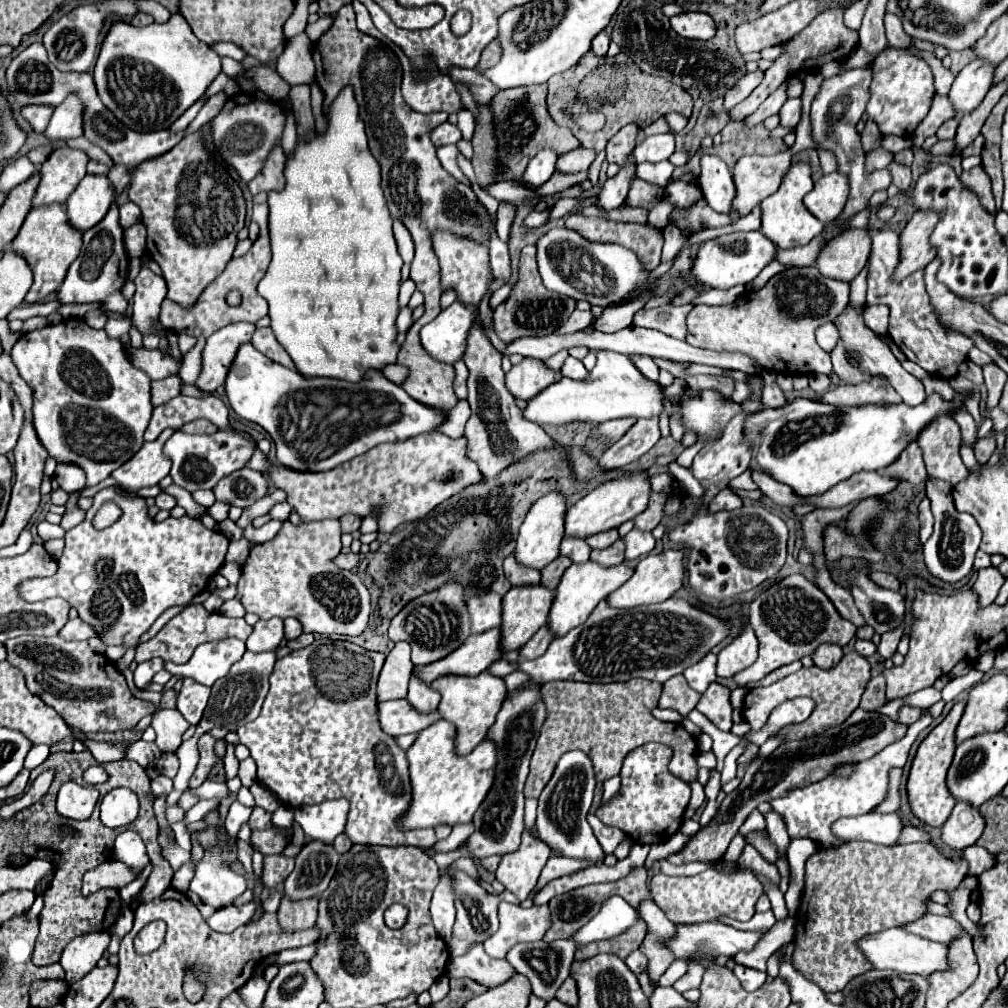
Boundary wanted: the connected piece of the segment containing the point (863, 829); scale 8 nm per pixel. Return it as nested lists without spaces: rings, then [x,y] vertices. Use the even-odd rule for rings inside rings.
[[[865,813],[857,817],[841,817],[831,825],[831,833],[843,841],[869,841],[877,845],[895,845],[901,833],[897,813]]]

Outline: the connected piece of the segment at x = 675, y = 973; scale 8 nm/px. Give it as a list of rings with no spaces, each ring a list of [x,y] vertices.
[[[673,961],[671,967],[661,975],[659,985],[661,985],[661,987],[669,987],[669,985],[673,985],[683,973],[685,973],[685,963],[683,963],[683,961]]]

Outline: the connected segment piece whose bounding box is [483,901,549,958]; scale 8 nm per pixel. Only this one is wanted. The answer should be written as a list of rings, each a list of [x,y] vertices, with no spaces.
[[[499,903],[499,931],[483,943],[485,952],[491,957],[505,958],[509,949],[517,943],[529,943],[543,939],[549,929],[547,905],[523,909],[515,903]]]

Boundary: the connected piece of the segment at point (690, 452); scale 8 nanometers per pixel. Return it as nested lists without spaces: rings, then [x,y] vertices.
[[[699,439],[693,447],[689,447],[689,449],[685,449],[679,457],[677,457],[677,463],[679,465],[683,465],[683,467],[689,467],[691,465],[691,461],[693,461],[693,457],[699,453],[699,449],[705,445],[705,441],[703,439]]]

